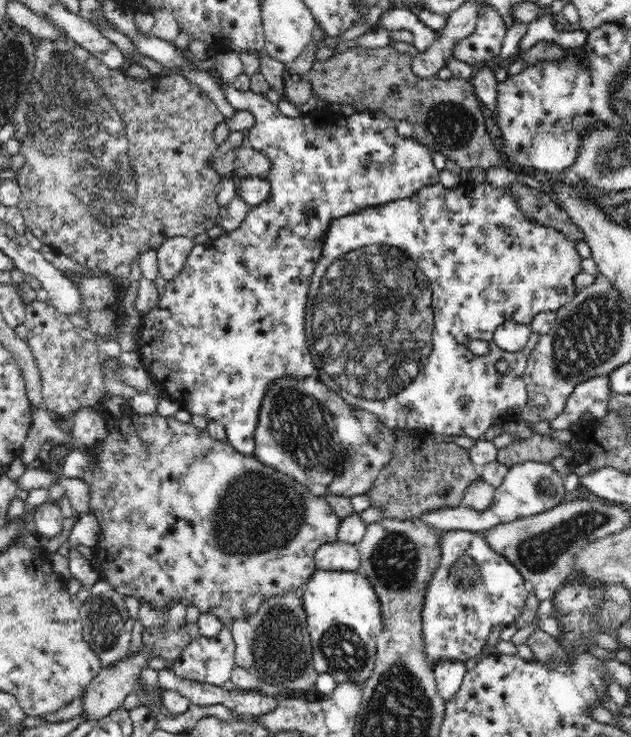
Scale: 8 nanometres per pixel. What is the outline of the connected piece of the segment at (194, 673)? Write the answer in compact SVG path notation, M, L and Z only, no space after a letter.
M223 625L220 632L212 638L193 632L190 642L182 649L179 657L170 664L170 668L180 678L222 687L230 679L230 672L236 666L235 648L231 629L227 625Z

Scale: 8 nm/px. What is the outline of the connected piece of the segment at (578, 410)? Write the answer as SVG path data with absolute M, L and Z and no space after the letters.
M609 375L596 376L577 384L568 397L560 416L549 421L551 428L554 430L569 428L574 421L584 421L584 416L587 416L587 420L592 419L595 422L603 419L610 411L610 398L612 396Z

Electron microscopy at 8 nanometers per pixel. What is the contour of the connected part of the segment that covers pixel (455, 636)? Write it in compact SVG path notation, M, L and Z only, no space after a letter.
M439 531L440 562L428 582L420 614L424 653L434 668L440 659L465 662L480 654L493 626L504 627L522 614L528 582L512 563L492 550L483 533Z

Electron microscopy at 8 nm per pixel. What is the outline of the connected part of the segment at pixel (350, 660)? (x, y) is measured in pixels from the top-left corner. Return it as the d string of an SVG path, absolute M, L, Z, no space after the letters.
M316 569L300 591L306 613L308 635L312 645L312 664L318 674L331 673L337 684L354 682L365 685L372 674L377 655L376 639L383 629L380 601L368 577L358 571Z

